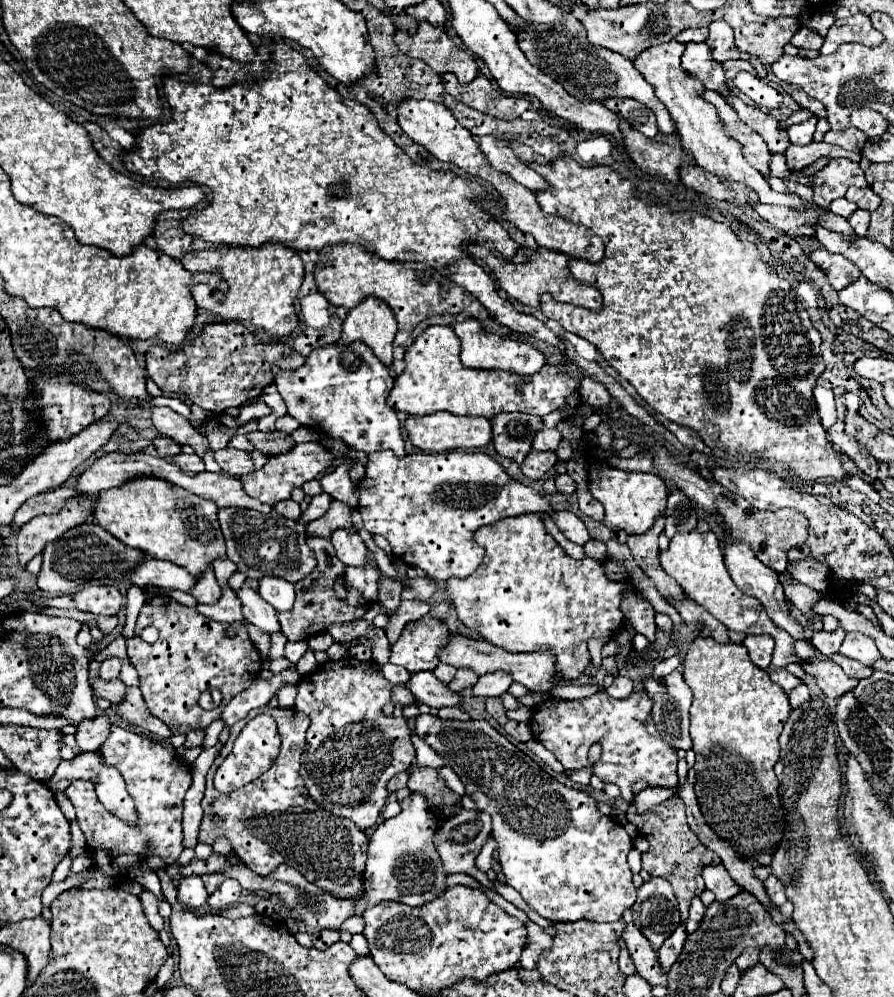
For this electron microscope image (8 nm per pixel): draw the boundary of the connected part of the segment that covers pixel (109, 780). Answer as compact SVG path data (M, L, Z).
M85 752L85 754L77 756L73 762L63 760L59 764L53 780L49 780L49 786L57 784L61 778L67 778L67 780L83 778L83 780L93 782L99 802L109 812L113 812L117 818L121 818L127 824L137 824L139 816L135 810L133 798L129 796L129 792L125 788L125 780L117 768L107 766L103 762L101 752Z

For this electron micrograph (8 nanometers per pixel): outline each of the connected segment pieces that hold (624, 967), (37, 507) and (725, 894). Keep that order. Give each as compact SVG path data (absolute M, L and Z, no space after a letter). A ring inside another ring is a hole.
M619 936L619 940L617 940L619 944L621 944L621 956L619 956L619 968L621 968L621 972L625 974L625 976L629 976L629 974L633 974L635 972L635 964L633 964L633 960L629 958L629 952L627 952L627 946L623 946L625 944L625 940Z
M55 488L43 494L37 494L33 498L29 498L15 514L13 522L17 526L23 526L25 522L29 522L31 518L39 516L39 514L57 514L61 512L61 508L65 506L67 500L71 500L73 496L79 496L75 488Z
M723 864L719 866L709 866L703 868L703 880L707 890L711 890L717 896L717 902L725 902L733 896L737 896L743 888L737 886L737 882L729 876L729 872L725 870Z

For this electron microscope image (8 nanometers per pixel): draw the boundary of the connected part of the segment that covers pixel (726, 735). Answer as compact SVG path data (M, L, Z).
M697 636L683 660L683 676L693 690L691 738L697 754L695 792L707 824L755 866L769 866L781 842L785 820L773 766L779 760L779 734L791 706L783 688L757 668L743 644L719 644Z

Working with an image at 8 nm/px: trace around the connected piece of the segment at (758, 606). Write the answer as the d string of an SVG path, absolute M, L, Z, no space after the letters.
M691 530L691 532L675 534L669 540L669 548L659 550L659 562L661 562L663 570L671 578L677 580L677 584L683 588L683 592L689 598L693 598L697 604L705 606L729 630L745 632L745 634L769 634L769 636L775 638L777 646L774 648L772 662L766 669L768 673L775 670L775 668L787 666L791 662L801 662L801 658L797 658L795 652L793 652L793 638L783 628L773 624L773 620L767 616L763 604L759 600L743 594L735 586L731 576L727 574L727 568L723 564L723 552L721 552L721 546L719 546L719 540L717 540L715 532Z

